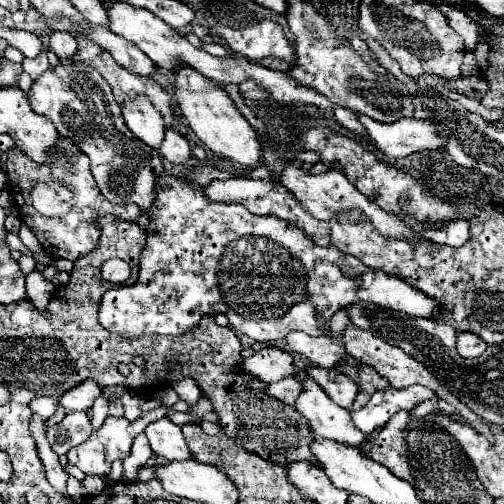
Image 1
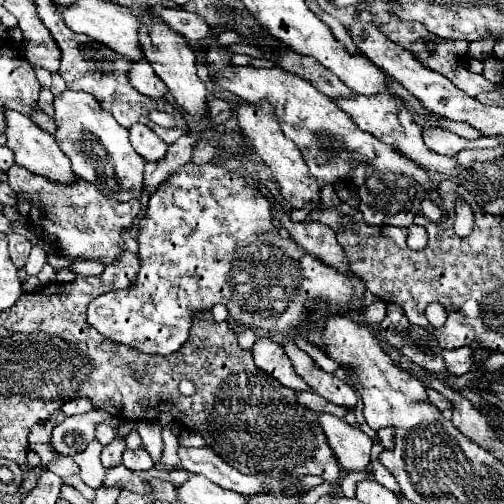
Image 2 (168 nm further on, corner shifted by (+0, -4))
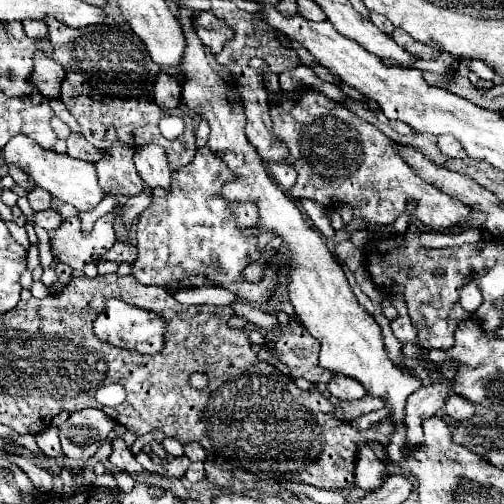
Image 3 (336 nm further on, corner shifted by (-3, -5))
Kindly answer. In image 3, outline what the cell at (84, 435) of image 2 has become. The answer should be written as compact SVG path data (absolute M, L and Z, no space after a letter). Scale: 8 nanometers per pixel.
M85 408L73 412L69 420L59 428L61 448L65 456L75 460L89 460L95 456L99 446L107 440L109 432L117 422L109 418L103 410Z

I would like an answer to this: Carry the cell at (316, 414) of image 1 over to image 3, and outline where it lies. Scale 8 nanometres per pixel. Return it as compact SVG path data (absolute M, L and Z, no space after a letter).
M361 444L355 460L355 484L363 490L377 490L385 478L385 460L377 458L369 444Z

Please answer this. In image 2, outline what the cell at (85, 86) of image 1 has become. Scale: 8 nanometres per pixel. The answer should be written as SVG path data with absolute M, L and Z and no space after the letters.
M66 89L54 99L56 117L56 141L60 149L70 157L76 175L92 185L96 185L106 197L120 201L120 191L124 197L134 197L138 193L138 183L142 181L144 161L132 149L128 139L128 129L118 125L110 113L106 113L90 93Z

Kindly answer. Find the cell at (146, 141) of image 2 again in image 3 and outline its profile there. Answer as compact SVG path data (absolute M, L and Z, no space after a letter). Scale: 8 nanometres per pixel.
M141 146L135 152L135 168L141 180L151 188L169 188L171 186L171 170L161 146Z

